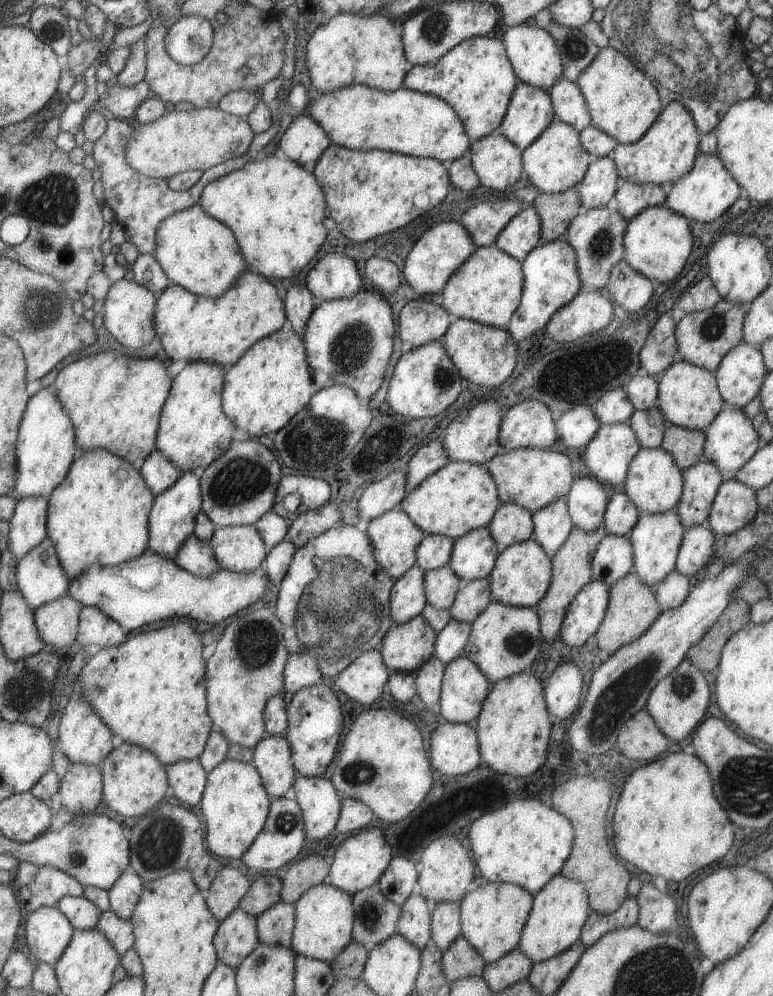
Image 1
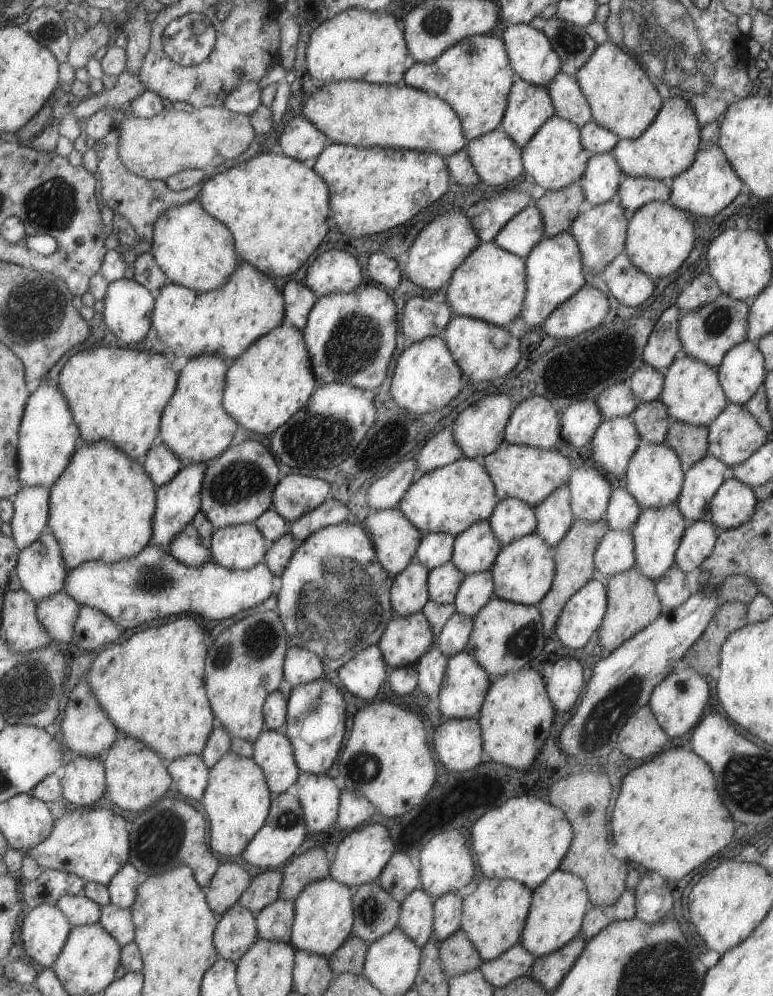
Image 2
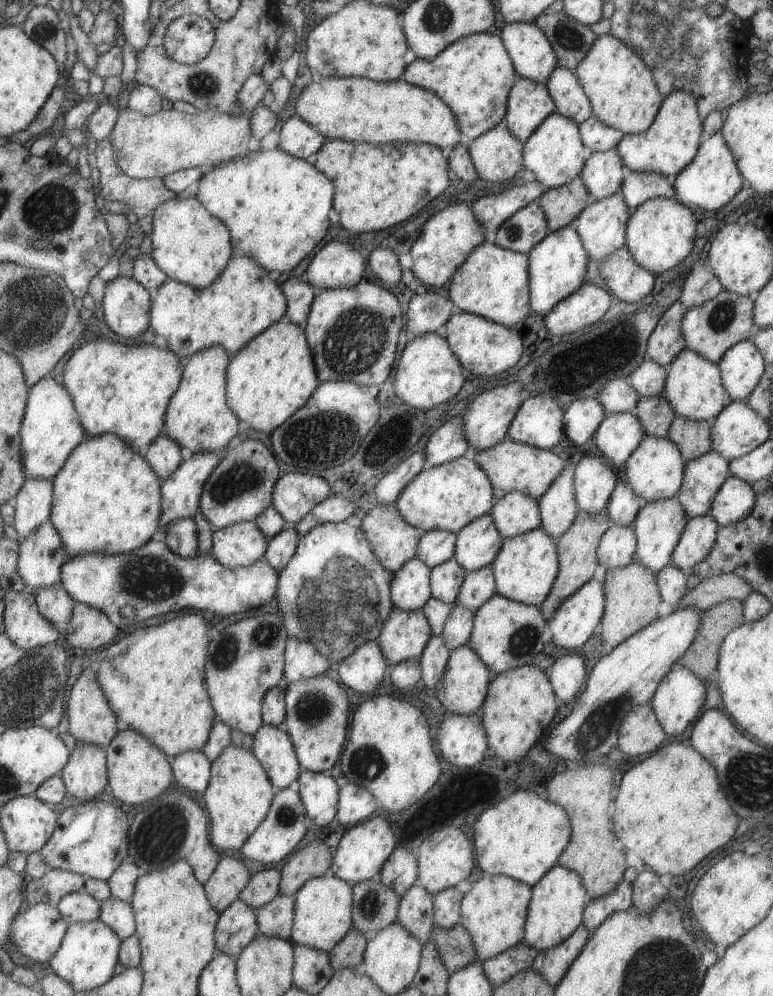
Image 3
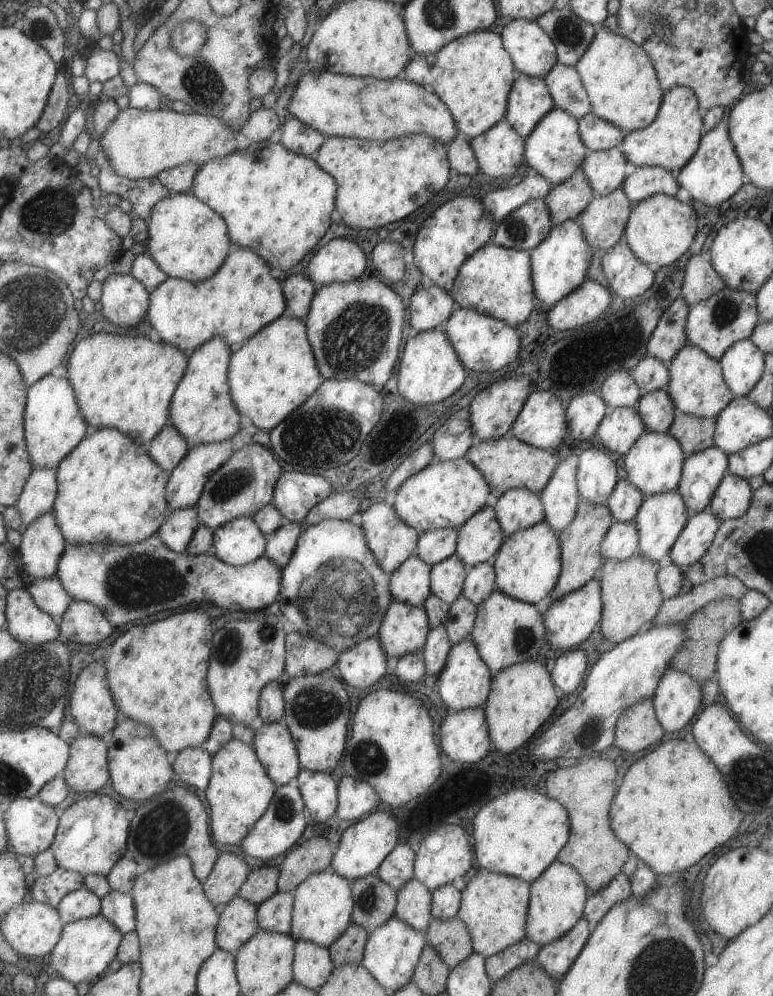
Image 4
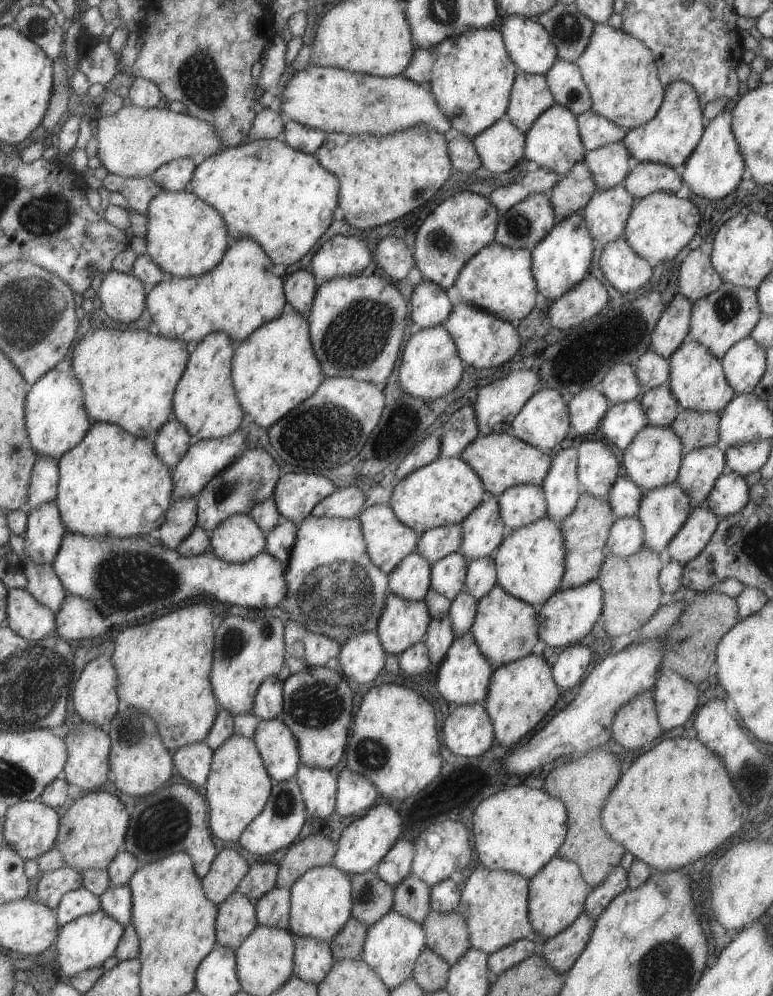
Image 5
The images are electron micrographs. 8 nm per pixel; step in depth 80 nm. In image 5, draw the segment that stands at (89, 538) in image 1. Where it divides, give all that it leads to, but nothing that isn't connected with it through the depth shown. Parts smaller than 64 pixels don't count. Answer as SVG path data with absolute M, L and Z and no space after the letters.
M95 421L86 435L81 439L79 444L76 444L73 448L70 448L64 455L61 455L57 459L58 464L58 485L57 492L54 496L55 504L57 505L59 516L63 526L66 528L66 532L77 533L78 535L85 536L112 536L117 538L127 538L132 536L147 535L152 528L159 528L164 521L164 514L169 507L172 500L172 472L154 451L154 444L152 443L152 437L137 438L130 435L127 431L124 431L121 427L114 424L107 424L106 422Z

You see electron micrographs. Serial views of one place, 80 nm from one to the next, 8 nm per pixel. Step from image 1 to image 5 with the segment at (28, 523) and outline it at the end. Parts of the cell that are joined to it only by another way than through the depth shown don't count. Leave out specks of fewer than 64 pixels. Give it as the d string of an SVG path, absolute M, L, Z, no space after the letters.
M38 456L28 484L27 511L54 498L58 485L58 464L53 457Z

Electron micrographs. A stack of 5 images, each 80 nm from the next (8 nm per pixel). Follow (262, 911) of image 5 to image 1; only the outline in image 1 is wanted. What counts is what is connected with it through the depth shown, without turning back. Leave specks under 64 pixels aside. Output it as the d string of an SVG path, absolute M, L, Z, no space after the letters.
M277 901L256 916L259 943L289 947L293 925L294 905Z

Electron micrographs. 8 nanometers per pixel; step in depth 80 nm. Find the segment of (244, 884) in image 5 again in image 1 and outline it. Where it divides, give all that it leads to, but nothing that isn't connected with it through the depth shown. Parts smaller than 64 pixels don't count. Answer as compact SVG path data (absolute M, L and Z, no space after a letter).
M261 874L257 880L251 882L247 892L238 902L238 907L247 914L259 916L280 900L281 885L279 877Z

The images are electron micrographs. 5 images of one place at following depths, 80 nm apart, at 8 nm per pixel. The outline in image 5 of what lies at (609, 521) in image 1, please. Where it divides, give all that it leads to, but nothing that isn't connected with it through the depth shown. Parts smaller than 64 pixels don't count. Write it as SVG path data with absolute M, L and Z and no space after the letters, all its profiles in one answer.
M627 475L618 476L609 489L607 501L615 518L636 514L643 490Z

